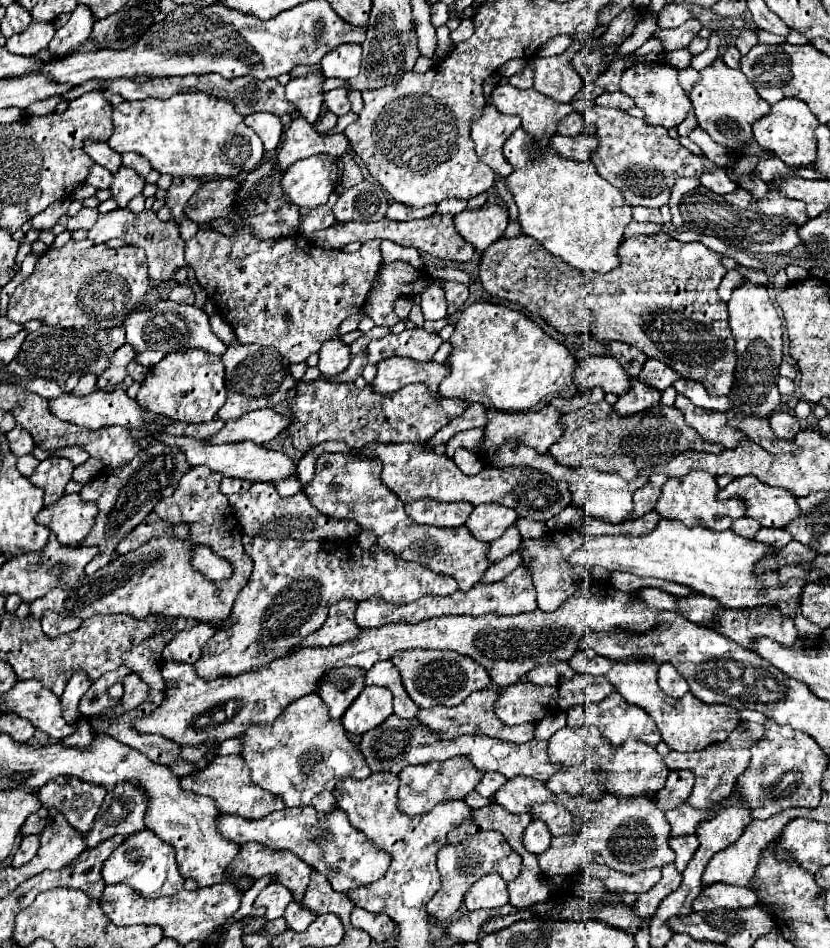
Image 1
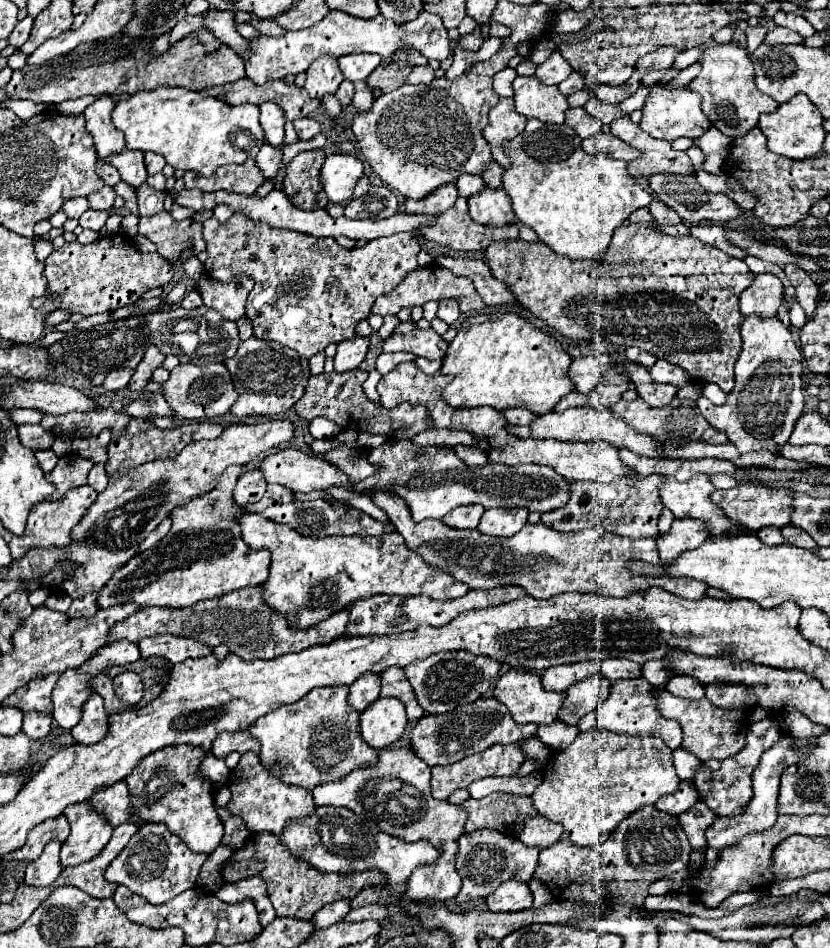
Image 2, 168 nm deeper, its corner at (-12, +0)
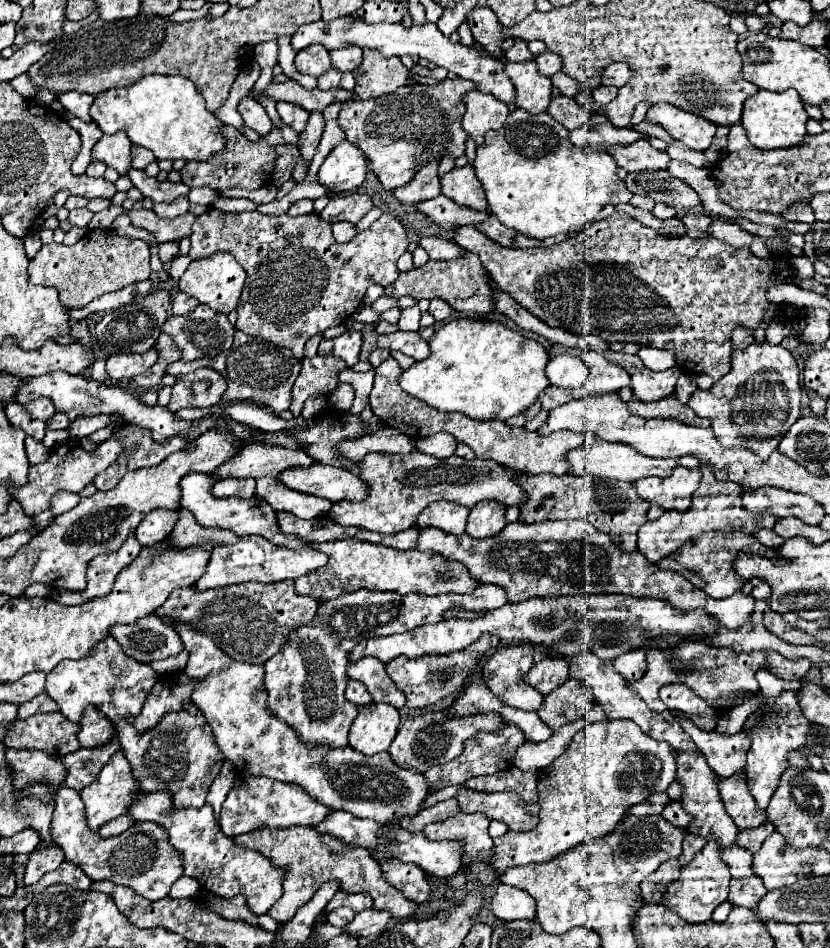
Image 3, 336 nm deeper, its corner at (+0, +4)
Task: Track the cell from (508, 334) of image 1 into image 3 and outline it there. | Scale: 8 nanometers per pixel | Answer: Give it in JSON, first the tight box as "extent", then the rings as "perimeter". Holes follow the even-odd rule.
{"extent":[399,318,549,420],"perimeter":[[[459,318],[447,322],[429,340],[431,354],[399,376],[401,388],[443,412],[459,412],[475,420],[507,420],[529,408],[549,386],[545,366],[549,354],[541,344],[493,320]]]}

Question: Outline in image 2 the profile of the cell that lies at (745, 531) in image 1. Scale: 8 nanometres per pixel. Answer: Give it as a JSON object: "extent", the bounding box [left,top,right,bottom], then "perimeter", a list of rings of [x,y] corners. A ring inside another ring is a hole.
{"extent":[755,526,785,546],"perimeter":[[[765,526],[765,528],[757,530],[755,534],[759,536],[759,540],[763,540],[765,544],[771,544],[771,546],[785,542],[783,536],[781,536],[781,532],[779,532],[779,528],[775,528],[775,526]]]}

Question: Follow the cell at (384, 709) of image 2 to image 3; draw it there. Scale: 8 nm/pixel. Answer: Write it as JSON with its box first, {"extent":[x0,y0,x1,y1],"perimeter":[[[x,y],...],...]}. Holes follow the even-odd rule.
{"extent":[349,704,399,756],"perimeter":[[[389,704],[365,706],[349,730],[349,746],[365,756],[387,752],[395,740],[399,722],[399,712]]]}

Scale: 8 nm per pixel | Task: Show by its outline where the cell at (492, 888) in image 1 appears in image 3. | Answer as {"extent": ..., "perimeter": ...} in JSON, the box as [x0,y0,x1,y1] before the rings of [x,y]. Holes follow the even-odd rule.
{"extent":[491,884,535,922],"perimeter":[[[499,884],[497,892],[491,898],[491,910],[497,918],[511,922],[511,920],[535,920],[535,900],[513,886]]]}

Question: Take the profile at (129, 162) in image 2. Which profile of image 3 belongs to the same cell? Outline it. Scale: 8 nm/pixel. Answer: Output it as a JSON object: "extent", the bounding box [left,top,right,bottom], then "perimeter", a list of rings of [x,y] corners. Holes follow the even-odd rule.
{"extent":[91,132,131,176],"perimeter":[[[115,132],[111,136],[103,134],[101,140],[91,150],[93,160],[105,162],[109,168],[115,168],[121,176],[127,174],[131,166],[131,140],[123,132]]]}

